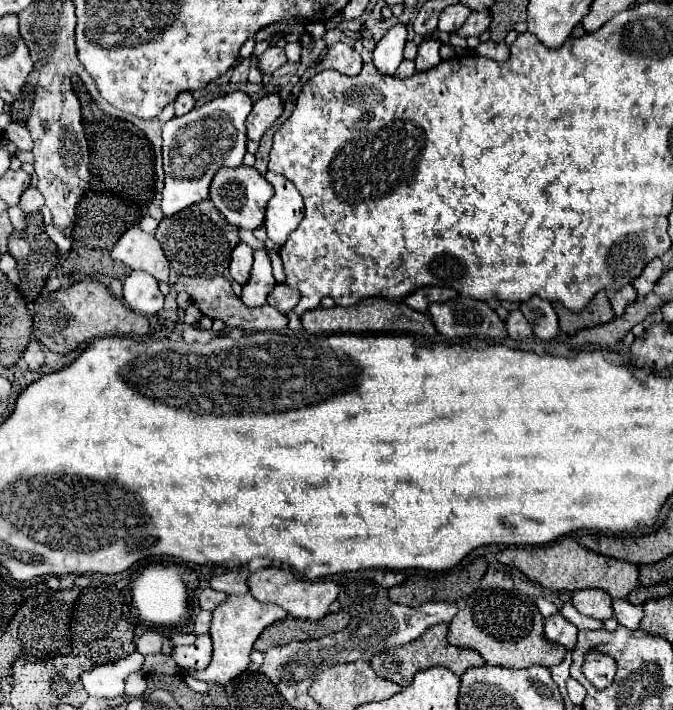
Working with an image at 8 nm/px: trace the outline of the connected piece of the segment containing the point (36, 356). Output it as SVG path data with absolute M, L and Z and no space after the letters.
M30 341L30 345L28 345L28 349L24 351L22 359L26 361L28 369L40 369L40 367L44 365L44 351L42 351L40 343L38 343L38 341Z

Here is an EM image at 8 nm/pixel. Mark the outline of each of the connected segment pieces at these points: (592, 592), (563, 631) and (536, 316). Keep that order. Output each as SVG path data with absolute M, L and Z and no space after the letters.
M582 589L572 593L572 605L586 617L606 621L612 617L612 597L600 589Z
M556 613L556 615L552 615L552 617L546 619L544 633L546 633L546 637L550 641L564 645L568 651L574 651L576 649L578 629L572 623L568 623L560 613Z
M532 297L530 301L520 305L520 311L528 319L528 323L534 331L534 337L538 337L542 341L550 341L558 335L558 317L556 317L550 301Z

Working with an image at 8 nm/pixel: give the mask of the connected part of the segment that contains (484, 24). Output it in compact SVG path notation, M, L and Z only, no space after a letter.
M472 13L466 23L456 31L460 37L470 37L470 35L482 35L490 25L490 15L488 13Z

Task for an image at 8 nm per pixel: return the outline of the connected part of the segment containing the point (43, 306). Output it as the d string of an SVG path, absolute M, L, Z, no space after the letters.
M80 281L68 289L60 291L42 291L42 295L34 301L32 309L34 317L34 337L54 353L66 355L74 351L80 343L106 337L106 335L146 335L150 323L144 315L134 313L132 309L124 307L120 299L110 295L110 291L98 281Z

